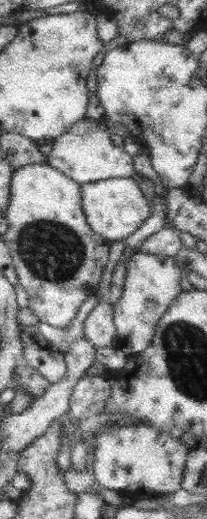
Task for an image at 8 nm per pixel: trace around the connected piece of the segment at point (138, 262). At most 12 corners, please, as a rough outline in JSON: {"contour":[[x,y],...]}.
{"contour":[[136,251],[114,321],[127,357],[152,344],[183,271]]}

